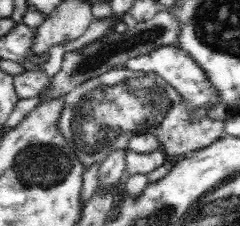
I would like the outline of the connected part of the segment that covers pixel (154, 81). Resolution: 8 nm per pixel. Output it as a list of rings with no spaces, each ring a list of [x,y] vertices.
[[[127,67],[112,69],[96,79],[82,82],[63,98],[63,109],[55,127],[73,148],[84,170],[100,165],[110,153],[127,149],[127,141],[136,134],[155,135],[169,155],[184,155],[204,149],[223,138],[224,124],[209,118],[189,121],[187,103],[174,87],[160,75],[130,71]]]

